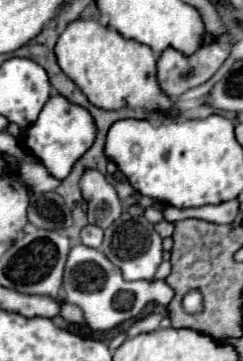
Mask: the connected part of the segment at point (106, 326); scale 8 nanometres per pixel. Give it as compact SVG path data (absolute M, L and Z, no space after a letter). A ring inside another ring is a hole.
M83 244L71 248L69 252L63 276L63 292L65 300L79 306L83 310L87 324L97 332L111 330L121 322L135 318L149 302L167 306L175 296L175 292L163 280L137 280L137 282L123 280L121 270L113 266L101 250Z

